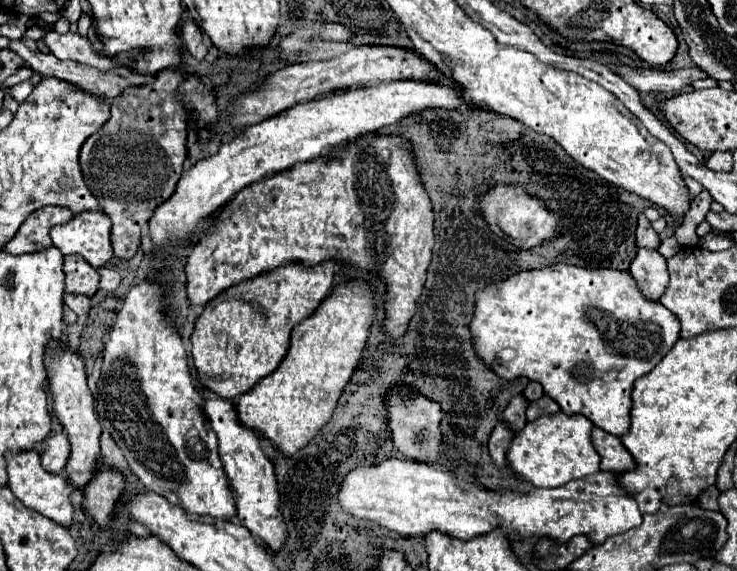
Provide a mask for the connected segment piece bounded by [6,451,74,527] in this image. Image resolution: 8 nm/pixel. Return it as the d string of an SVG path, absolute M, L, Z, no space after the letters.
M18 451L6 453L8 463L8 485L12 493L30 509L40 511L42 515L54 519L56 523L68 527L72 523L72 505L70 505L70 493L74 491L68 481L62 475L52 475L42 469L40 455L36 451Z

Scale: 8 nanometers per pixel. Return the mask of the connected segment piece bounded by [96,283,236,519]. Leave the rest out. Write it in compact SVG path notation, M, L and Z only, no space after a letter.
M148 283L132 287L132 291L126 295L124 307L120 309L112 327L110 341L104 347L102 379L96 399L98 417L110 431L116 445L122 449L132 473L142 481L146 489L164 495L170 503L180 505L190 513L230 519L232 515L236 515L236 505L222 469L222 461L218 457L218 439L202 413L202 395L194 387L188 353L178 331L166 319L162 311L164 305L166 301L162 299L162 291Z

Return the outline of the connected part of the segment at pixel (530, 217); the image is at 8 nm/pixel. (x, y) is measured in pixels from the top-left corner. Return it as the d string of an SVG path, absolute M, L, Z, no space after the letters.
M496 185L496 187L492 187L482 197L480 209L482 209L482 215L488 221L488 225L490 225L492 231L500 229L506 237L520 239L520 241L512 241L512 243L516 247L522 247L522 249L536 247L538 243L550 239L560 229L560 223L546 209L546 205L542 205L536 197L530 197L522 187L516 187L516 185Z

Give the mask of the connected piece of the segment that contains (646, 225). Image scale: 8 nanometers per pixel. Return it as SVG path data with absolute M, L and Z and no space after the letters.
M644 213L638 215L636 245L638 245L638 247L648 247L648 249L656 249L656 247L660 245L660 237L658 237L658 233L652 229L652 225L650 225L650 221L646 219Z

